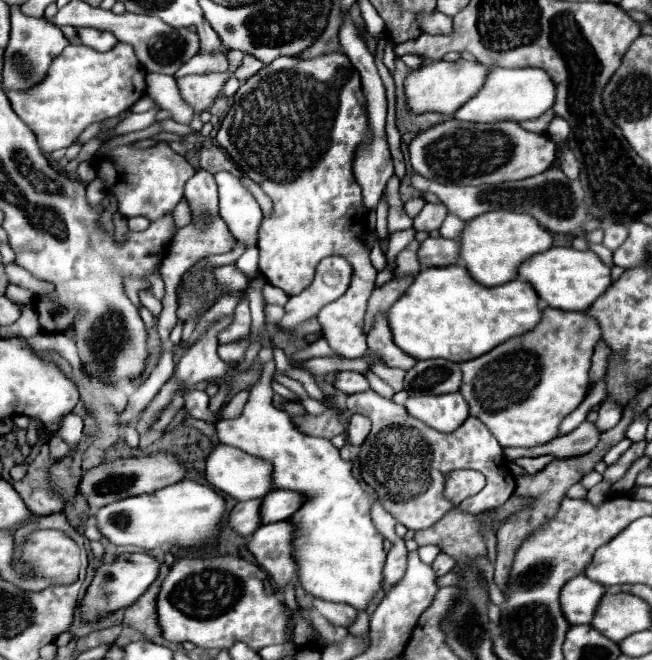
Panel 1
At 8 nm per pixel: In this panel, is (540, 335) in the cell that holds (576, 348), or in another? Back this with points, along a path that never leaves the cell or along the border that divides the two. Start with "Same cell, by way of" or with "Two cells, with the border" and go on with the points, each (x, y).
Same cell, by way of (556, 347)

